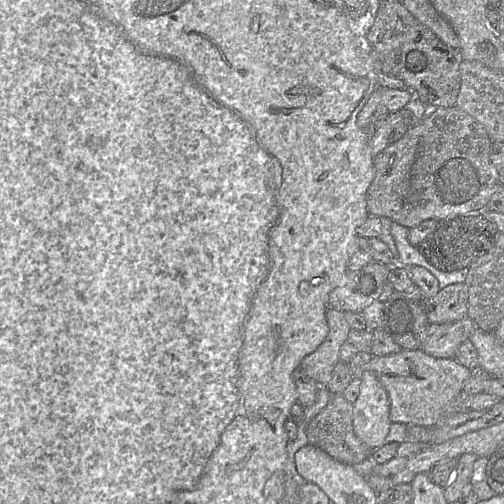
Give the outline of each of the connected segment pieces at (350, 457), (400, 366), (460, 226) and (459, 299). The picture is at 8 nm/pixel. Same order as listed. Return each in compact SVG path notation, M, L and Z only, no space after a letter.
M342 393L331 394L327 405L308 423L306 437L308 445L313 445L338 462L348 465L358 464L371 456L371 450L362 442L353 428L353 404Z
M401 350L396 354L373 357L366 371L375 374L390 400L390 421L426 428L434 427L443 411L461 392L470 377L470 370L454 358L440 359L422 350Z
M467 213L437 222L434 233L415 246L432 267L450 273L464 268L475 269L492 258L498 229L496 224L489 222L482 213Z
M457 283L441 289L428 299L426 313L430 324L444 324L468 317L468 289L465 283Z

